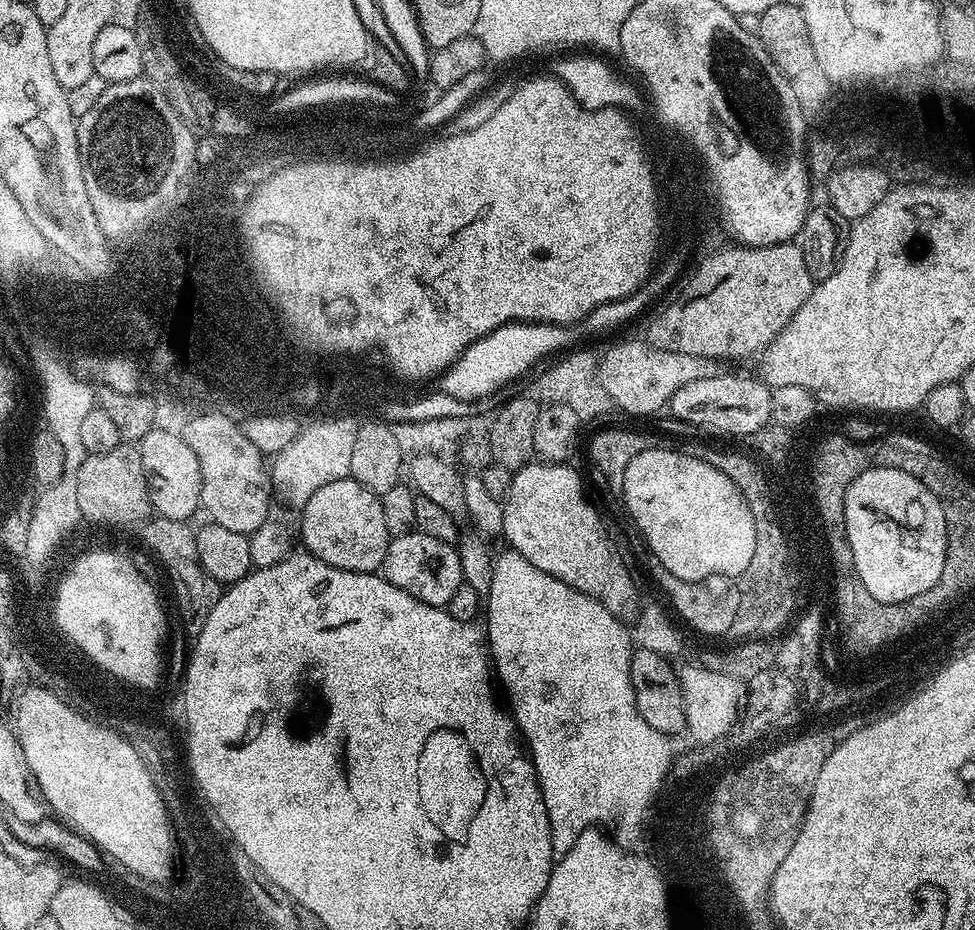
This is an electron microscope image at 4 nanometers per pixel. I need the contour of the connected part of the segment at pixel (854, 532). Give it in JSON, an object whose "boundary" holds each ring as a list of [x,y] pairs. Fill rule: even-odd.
{"boundary":[[[870,466],[850,482],[844,495],[844,533],[852,548],[858,576],[878,602],[904,603],[934,586],[930,570],[916,570],[920,566],[918,560],[914,560],[914,554],[938,556],[938,526],[942,517],[940,500],[900,467]],[[888,522],[898,522],[900,528],[910,528],[916,534],[910,534],[906,540],[898,540],[898,536],[888,538]]]}

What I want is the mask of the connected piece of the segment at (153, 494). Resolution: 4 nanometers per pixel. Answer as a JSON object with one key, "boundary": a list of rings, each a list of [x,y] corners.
{"boundary":[[[152,428],[138,442],[142,454],[142,470],[146,470],[148,493],[157,517],[187,521],[201,507],[202,470],[194,450],[186,446],[181,433]]]}

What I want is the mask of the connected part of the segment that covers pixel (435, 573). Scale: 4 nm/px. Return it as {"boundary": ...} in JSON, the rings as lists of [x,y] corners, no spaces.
{"boundary":[[[419,530],[389,539],[382,575],[396,588],[418,598],[418,602],[435,608],[448,605],[450,598],[454,598],[454,590],[465,583],[459,551],[449,541],[430,538]]]}

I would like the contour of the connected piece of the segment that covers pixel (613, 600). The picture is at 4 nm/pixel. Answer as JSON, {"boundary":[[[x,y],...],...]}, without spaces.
{"boundary":[[[529,462],[523,468],[517,468],[512,472],[512,485],[503,501],[503,539],[506,538],[512,543],[509,544],[511,551],[522,554],[522,558],[538,566],[538,570],[546,570],[546,574],[574,586],[574,590],[602,602],[602,606],[615,612],[633,612],[638,606],[636,584],[632,581],[619,550],[612,545],[613,537],[605,531],[600,531],[600,524],[596,524],[596,512],[592,512],[592,508],[584,504],[582,490],[586,486],[586,480],[583,480],[572,466],[568,462]]]}

